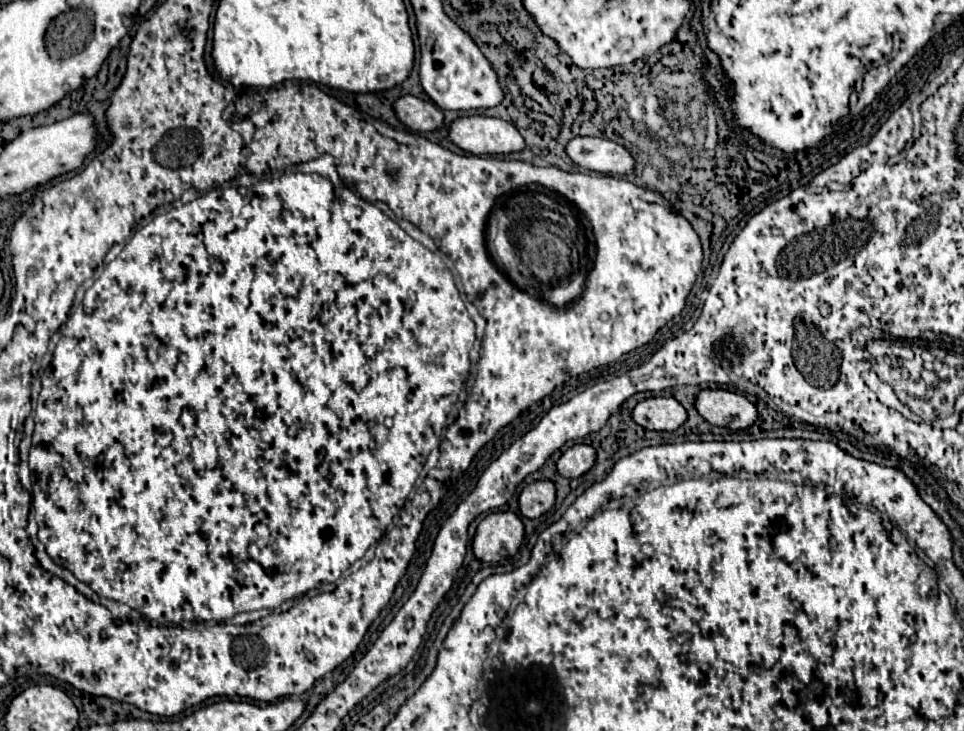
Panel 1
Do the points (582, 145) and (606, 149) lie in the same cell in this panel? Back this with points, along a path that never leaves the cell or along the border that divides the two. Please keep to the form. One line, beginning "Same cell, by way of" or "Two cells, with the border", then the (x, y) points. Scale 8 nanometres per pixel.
Same cell, by way of (594, 145)

